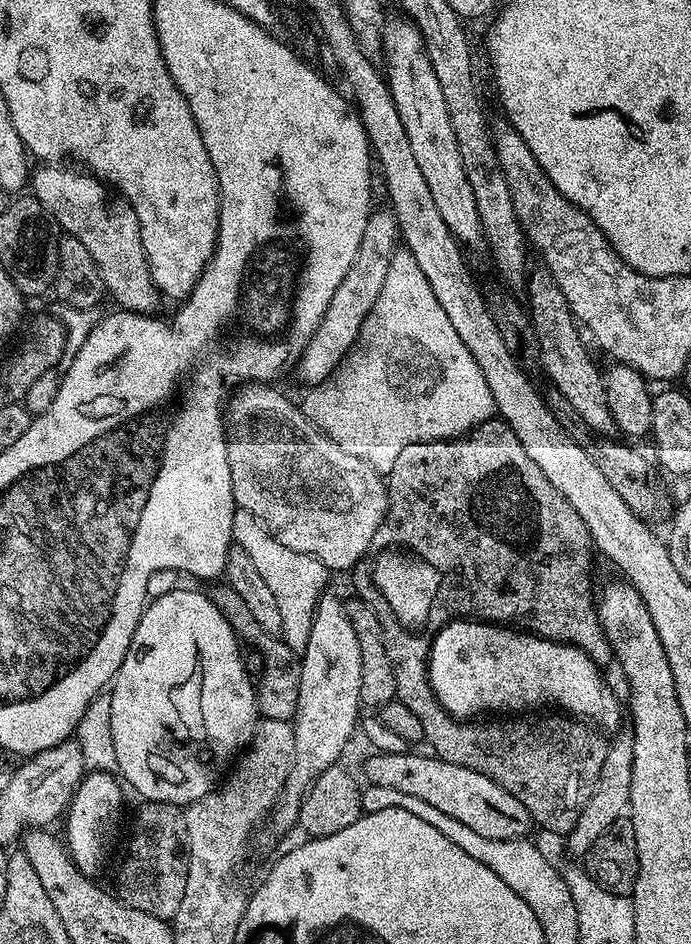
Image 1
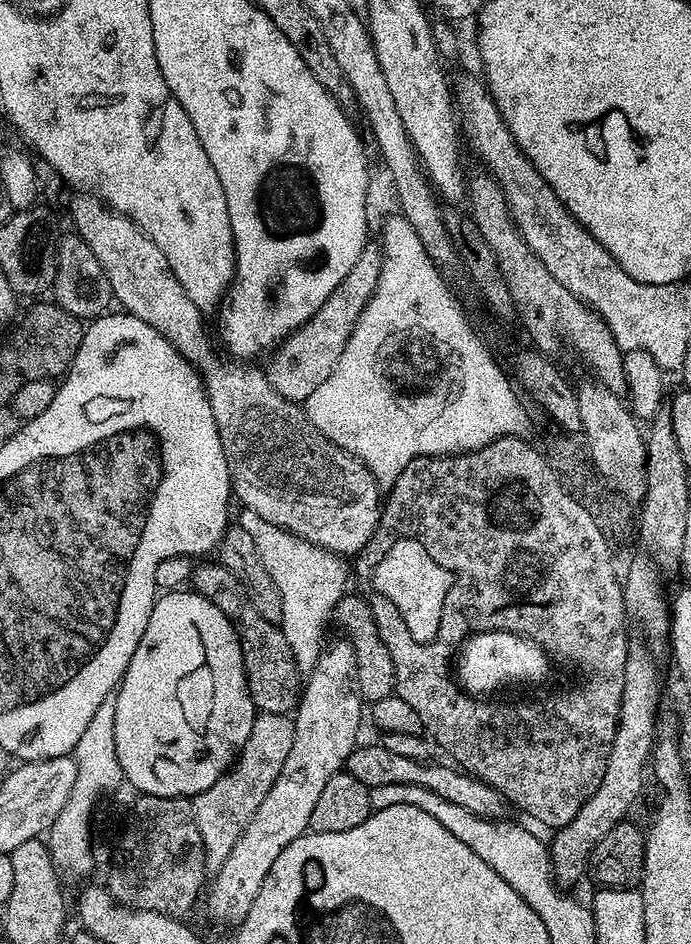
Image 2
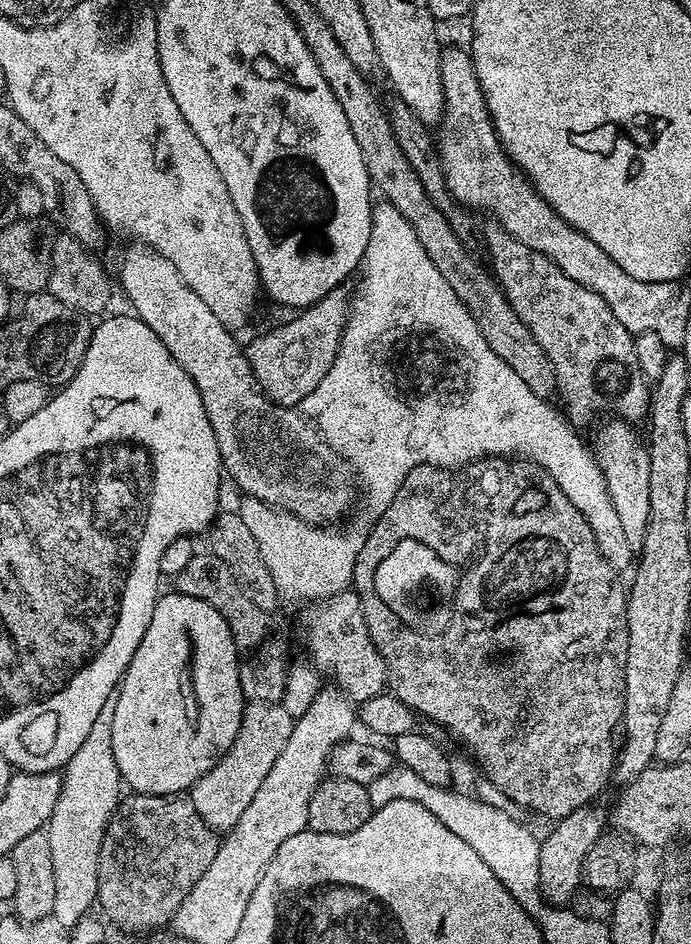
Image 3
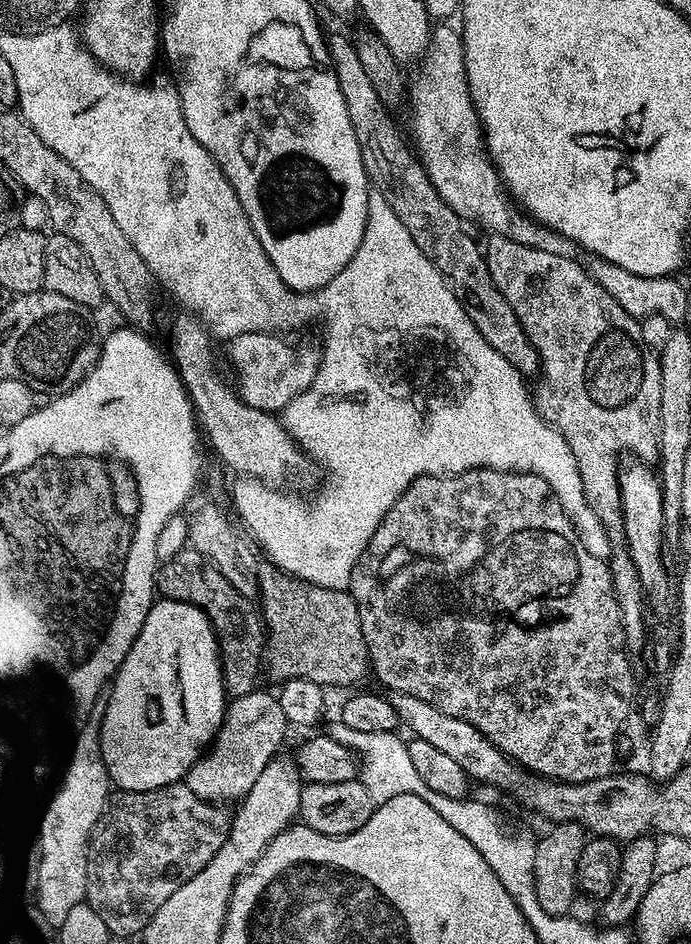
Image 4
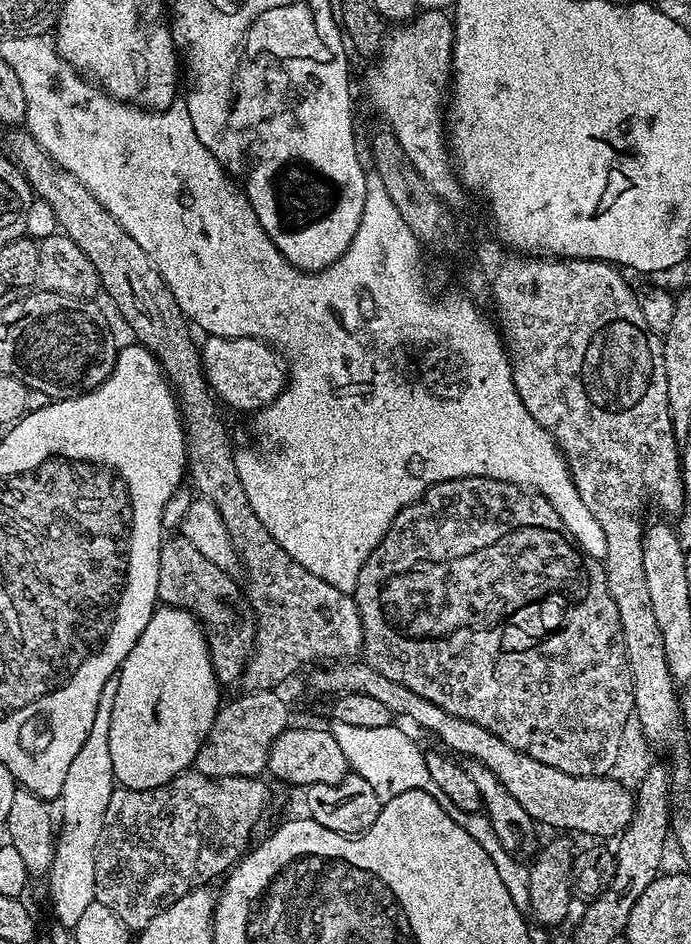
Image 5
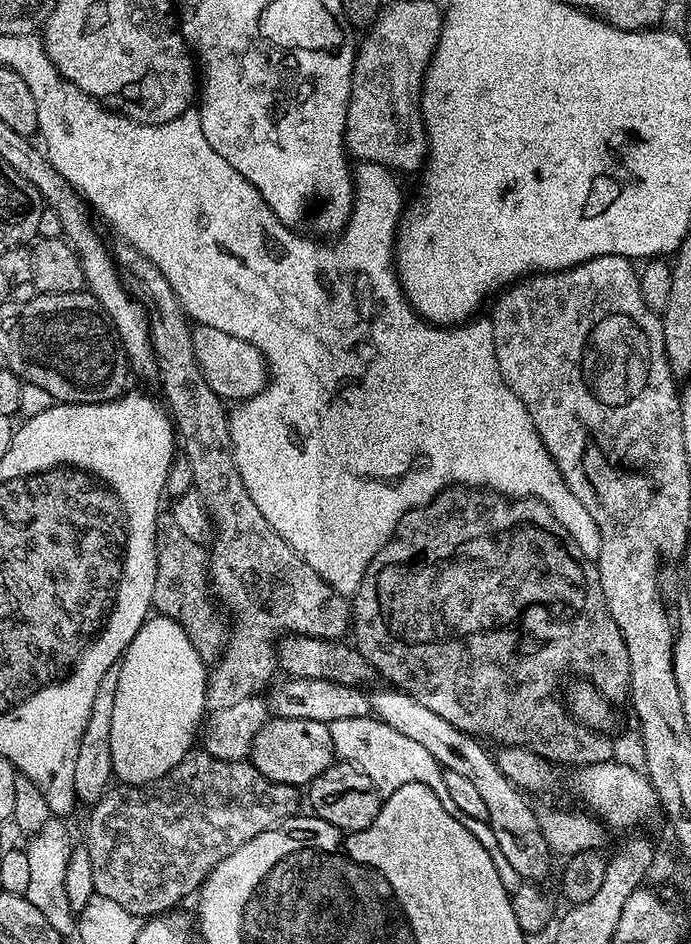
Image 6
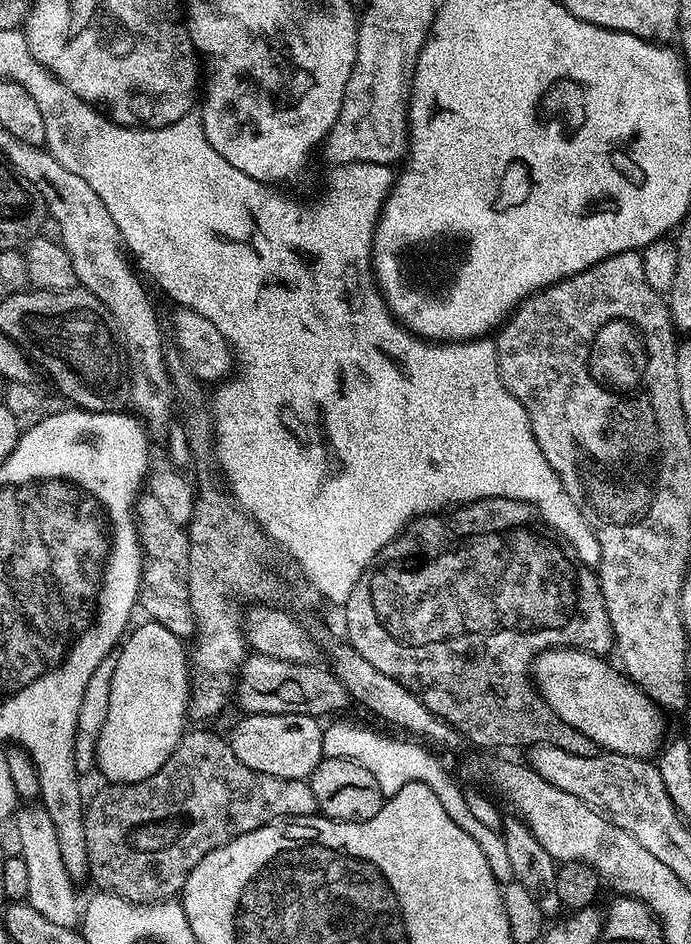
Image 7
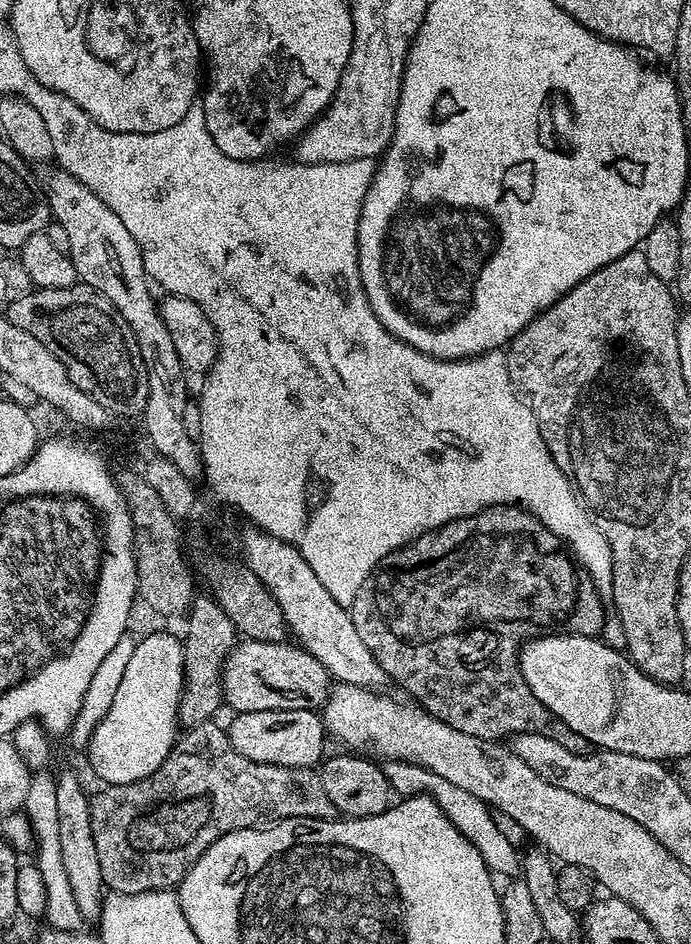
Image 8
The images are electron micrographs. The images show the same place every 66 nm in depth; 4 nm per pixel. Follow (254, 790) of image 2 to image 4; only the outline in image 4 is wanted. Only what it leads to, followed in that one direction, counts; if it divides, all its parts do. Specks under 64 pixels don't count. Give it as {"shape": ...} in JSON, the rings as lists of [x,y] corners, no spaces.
{"shape":[[[257,690],[235,697],[228,705],[219,735],[188,772],[188,788],[209,802],[242,801],[254,782],[258,782],[258,774],[266,770],[271,760],[277,759],[279,752],[276,751],[287,732],[290,732],[288,719],[286,714],[282,714],[280,701],[273,693],[271,696],[268,692]]]}

